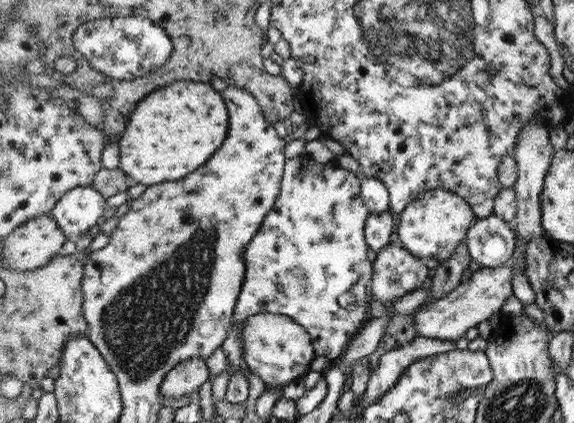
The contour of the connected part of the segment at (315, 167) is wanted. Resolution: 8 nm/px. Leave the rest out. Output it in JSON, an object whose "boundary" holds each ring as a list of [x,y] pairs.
{"boundary":[[[305,153],[287,160],[286,173],[282,177],[282,193],[278,196],[273,211],[267,215],[267,225],[263,225],[263,233],[259,233],[259,237],[255,237],[255,241],[251,240],[249,247],[247,247],[247,285],[243,285],[243,297],[238,297],[238,303],[235,304],[235,318],[231,322],[232,332],[227,334],[226,344],[223,345],[223,351],[227,354],[227,358],[229,358],[229,364],[232,365],[232,371],[228,372],[230,375],[240,369],[241,357],[245,352],[239,331],[242,331],[243,325],[253,316],[271,313],[289,317],[310,334],[310,337],[313,339],[315,354],[327,357],[330,361],[339,359],[339,355],[343,353],[343,349],[351,341],[351,335],[353,333],[357,334],[357,329],[367,319],[367,287],[374,280],[373,275],[371,275],[371,261],[369,261],[369,255],[367,255],[367,251],[369,251],[369,247],[367,247],[368,242],[366,241],[366,237],[363,237],[363,225],[366,225],[366,221],[370,215],[370,208],[365,204],[361,187],[362,184],[357,176],[355,176],[355,173],[341,167],[336,167],[331,163],[323,164],[316,162]]]}

